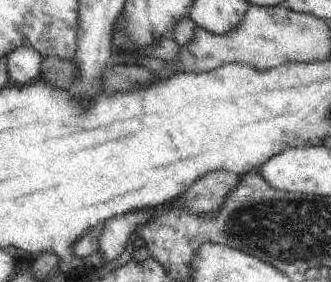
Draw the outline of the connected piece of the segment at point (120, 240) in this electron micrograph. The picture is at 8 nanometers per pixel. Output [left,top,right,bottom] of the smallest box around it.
[99,209,157,263]

